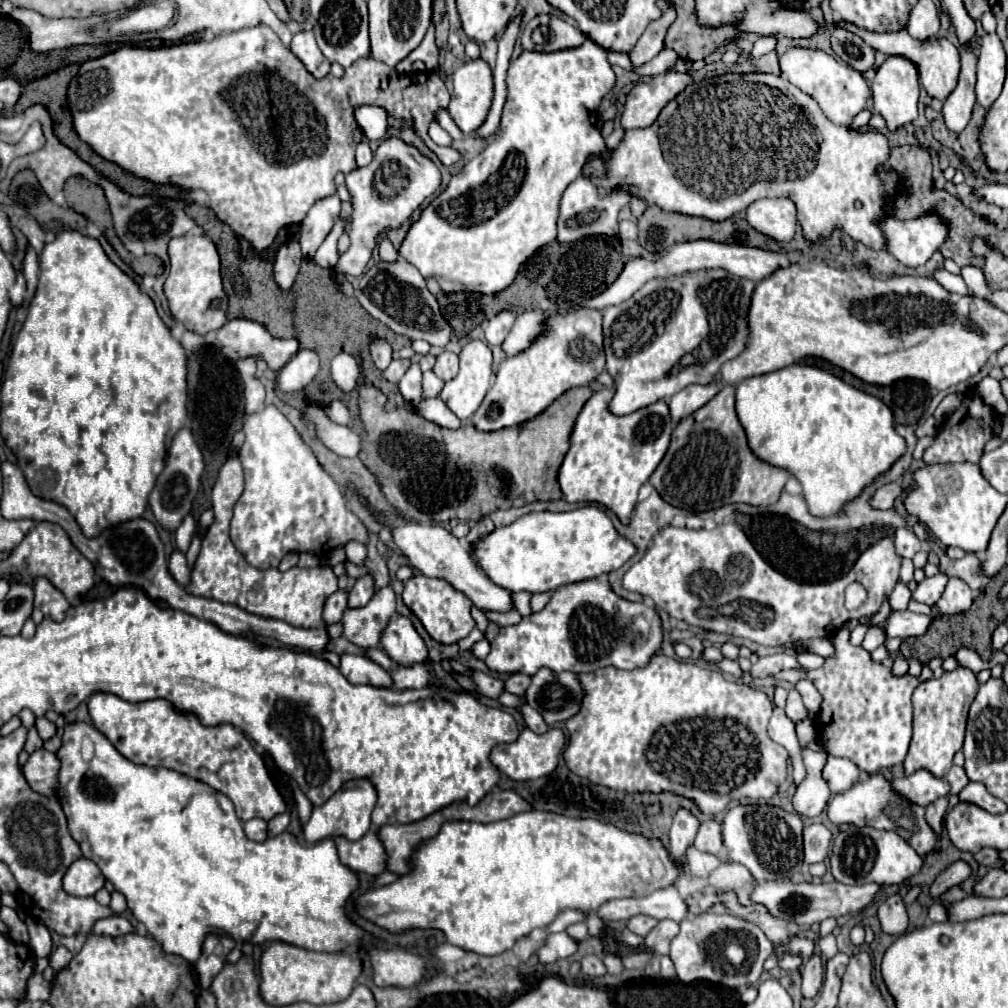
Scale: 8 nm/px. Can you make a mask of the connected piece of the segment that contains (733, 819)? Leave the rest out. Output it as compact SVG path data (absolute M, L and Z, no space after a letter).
M736 805L726 811L722 839L730 859L742 863L758 881L786 881L802 869L802 819L774 805Z

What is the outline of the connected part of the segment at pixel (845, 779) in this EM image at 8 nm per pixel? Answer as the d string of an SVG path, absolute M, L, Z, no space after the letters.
M828 755L828 761L822 769L822 779L828 783L830 791L842 793L846 789L850 789L860 777L860 769L856 769L856 765L844 757L834 757Z

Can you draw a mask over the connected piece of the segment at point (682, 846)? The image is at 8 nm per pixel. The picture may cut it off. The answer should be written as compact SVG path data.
M682 807L676 811L672 827L670 827L670 853L672 853L672 857L676 857L676 861L686 863L684 851L694 841L698 825L700 825L700 821L696 819L696 815L690 809Z

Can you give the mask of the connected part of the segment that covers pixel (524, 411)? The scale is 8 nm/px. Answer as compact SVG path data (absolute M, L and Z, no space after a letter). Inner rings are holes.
M584 307L552 313L552 333L548 337L540 337L532 349L502 361L494 385L472 417L472 425L478 431L498 431L532 421L568 389L588 385L596 379L604 371L604 365L602 313Z

